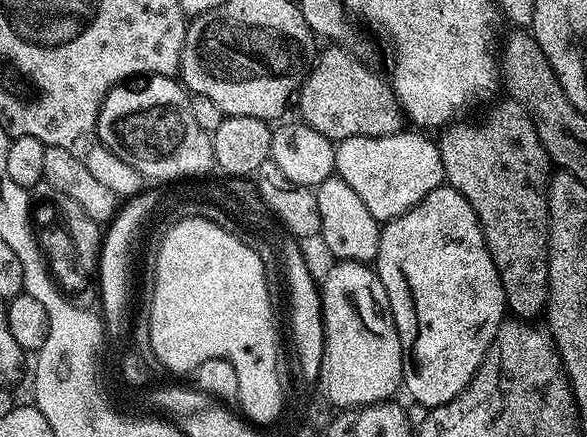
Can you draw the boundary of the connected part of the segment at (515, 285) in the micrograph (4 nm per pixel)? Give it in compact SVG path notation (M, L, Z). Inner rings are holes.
M509 102L509 105L490 122L486 128L457 128L448 127L439 139L441 157L443 158L443 170L448 187L454 188L467 202L471 202L471 210L477 215L477 225L481 228L483 238L487 242L487 250L491 254L491 262L499 270L499 278L503 282L503 294L505 295L505 307L516 319L522 322L533 322L537 315L546 311L549 303L549 182L551 179L551 161L543 142L537 133L537 126L529 113L516 102Z

